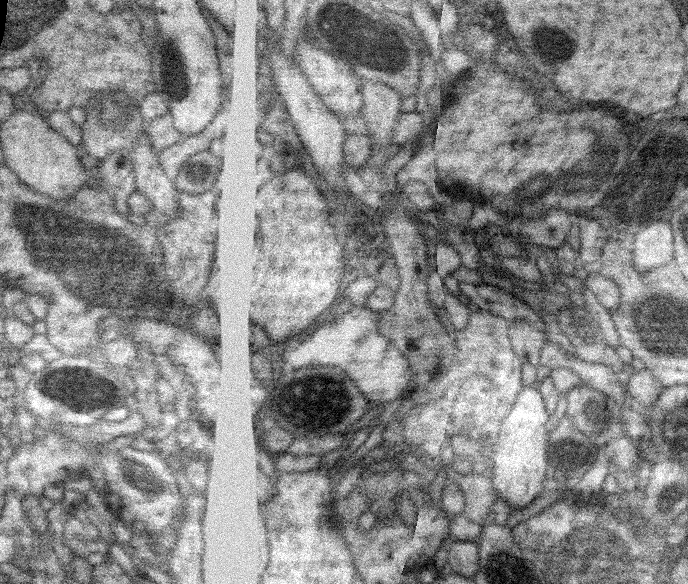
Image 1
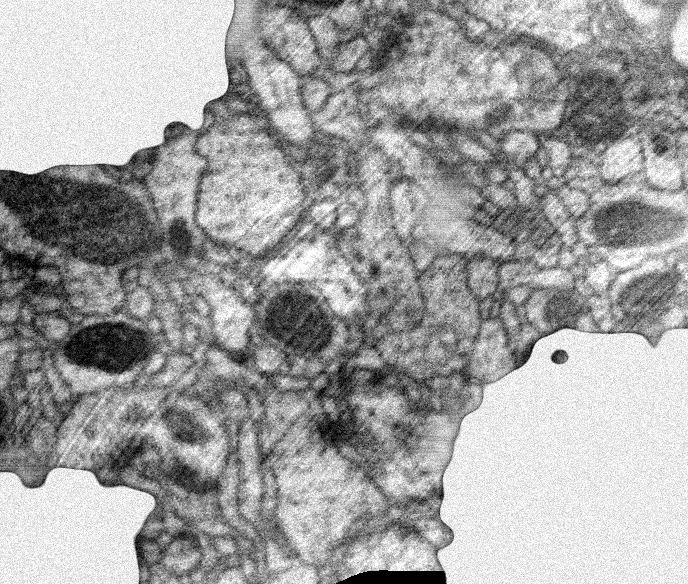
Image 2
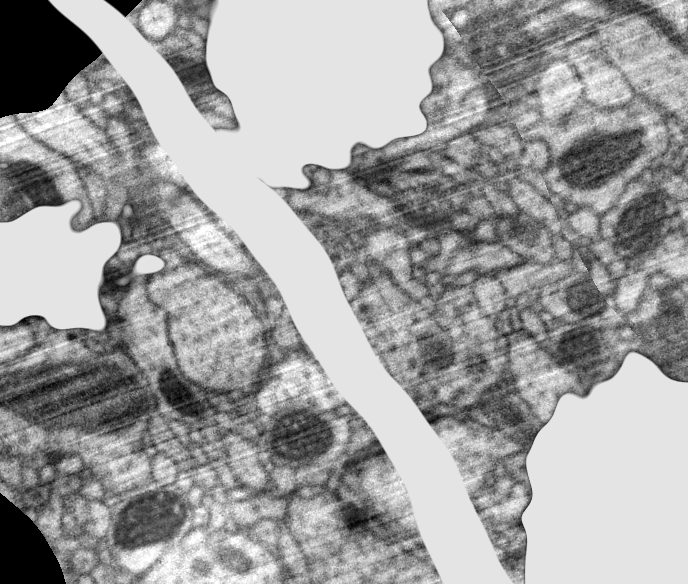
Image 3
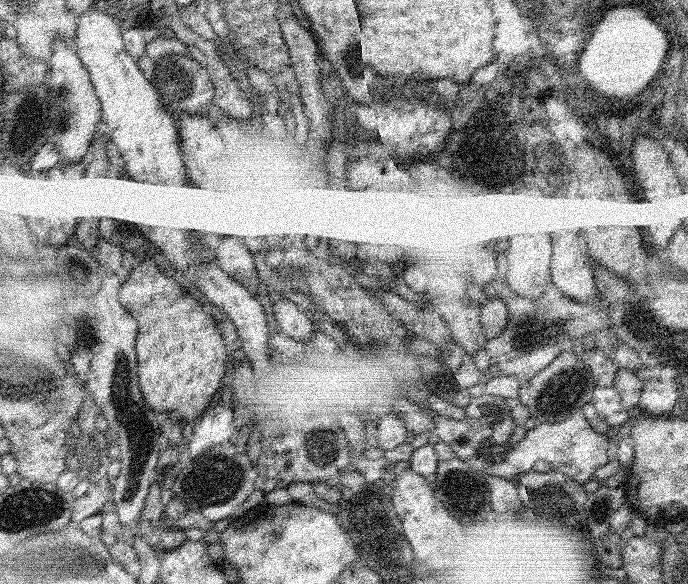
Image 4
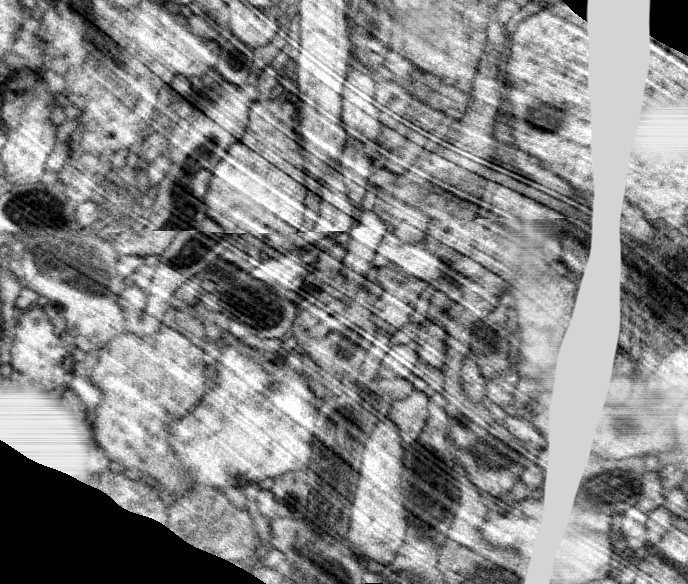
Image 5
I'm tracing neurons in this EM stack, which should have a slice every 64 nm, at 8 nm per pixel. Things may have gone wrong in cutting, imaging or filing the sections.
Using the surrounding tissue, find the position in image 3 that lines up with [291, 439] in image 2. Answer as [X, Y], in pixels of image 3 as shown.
[330, 540]

